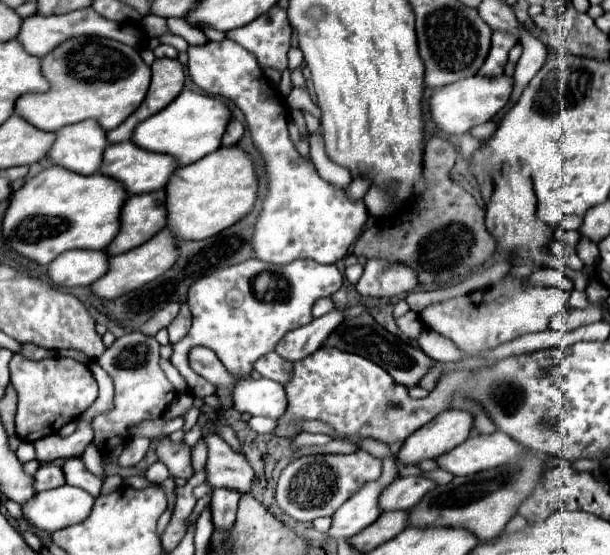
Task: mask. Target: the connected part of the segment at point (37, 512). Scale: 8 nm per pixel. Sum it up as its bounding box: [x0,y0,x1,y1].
[21,484,95,532]

